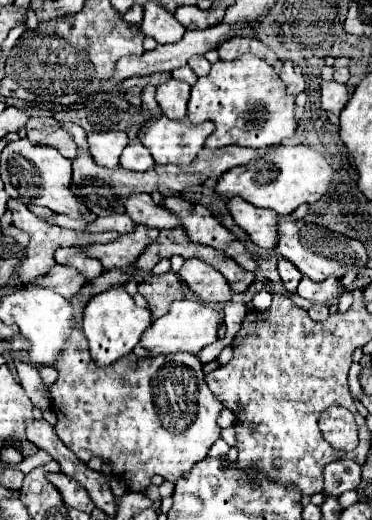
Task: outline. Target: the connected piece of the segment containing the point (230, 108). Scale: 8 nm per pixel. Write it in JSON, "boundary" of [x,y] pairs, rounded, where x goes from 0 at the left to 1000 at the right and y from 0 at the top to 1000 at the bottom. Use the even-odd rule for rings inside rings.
{"boundary":[[[651,106],[629,117],[586,117],[570,125],[570,137],[527,156],[516,167],[511,198],[505,198],[505,229],[516,237],[543,237],[554,229],[575,233],[581,252],[554,267],[559,287],[591,287],[608,279],[645,279],[645,283],[672,283],[672,287],[699,287],[699,283],[731,283],[753,279],[758,271],[780,267],[796,248],[801,248],[801,229],[790,221],[796,198],[790,187],[769,179],[769,163],[753,152],[753,144],[737,137],[737,129],[715,125],[710,113],[683,110],[683,106]]]}

